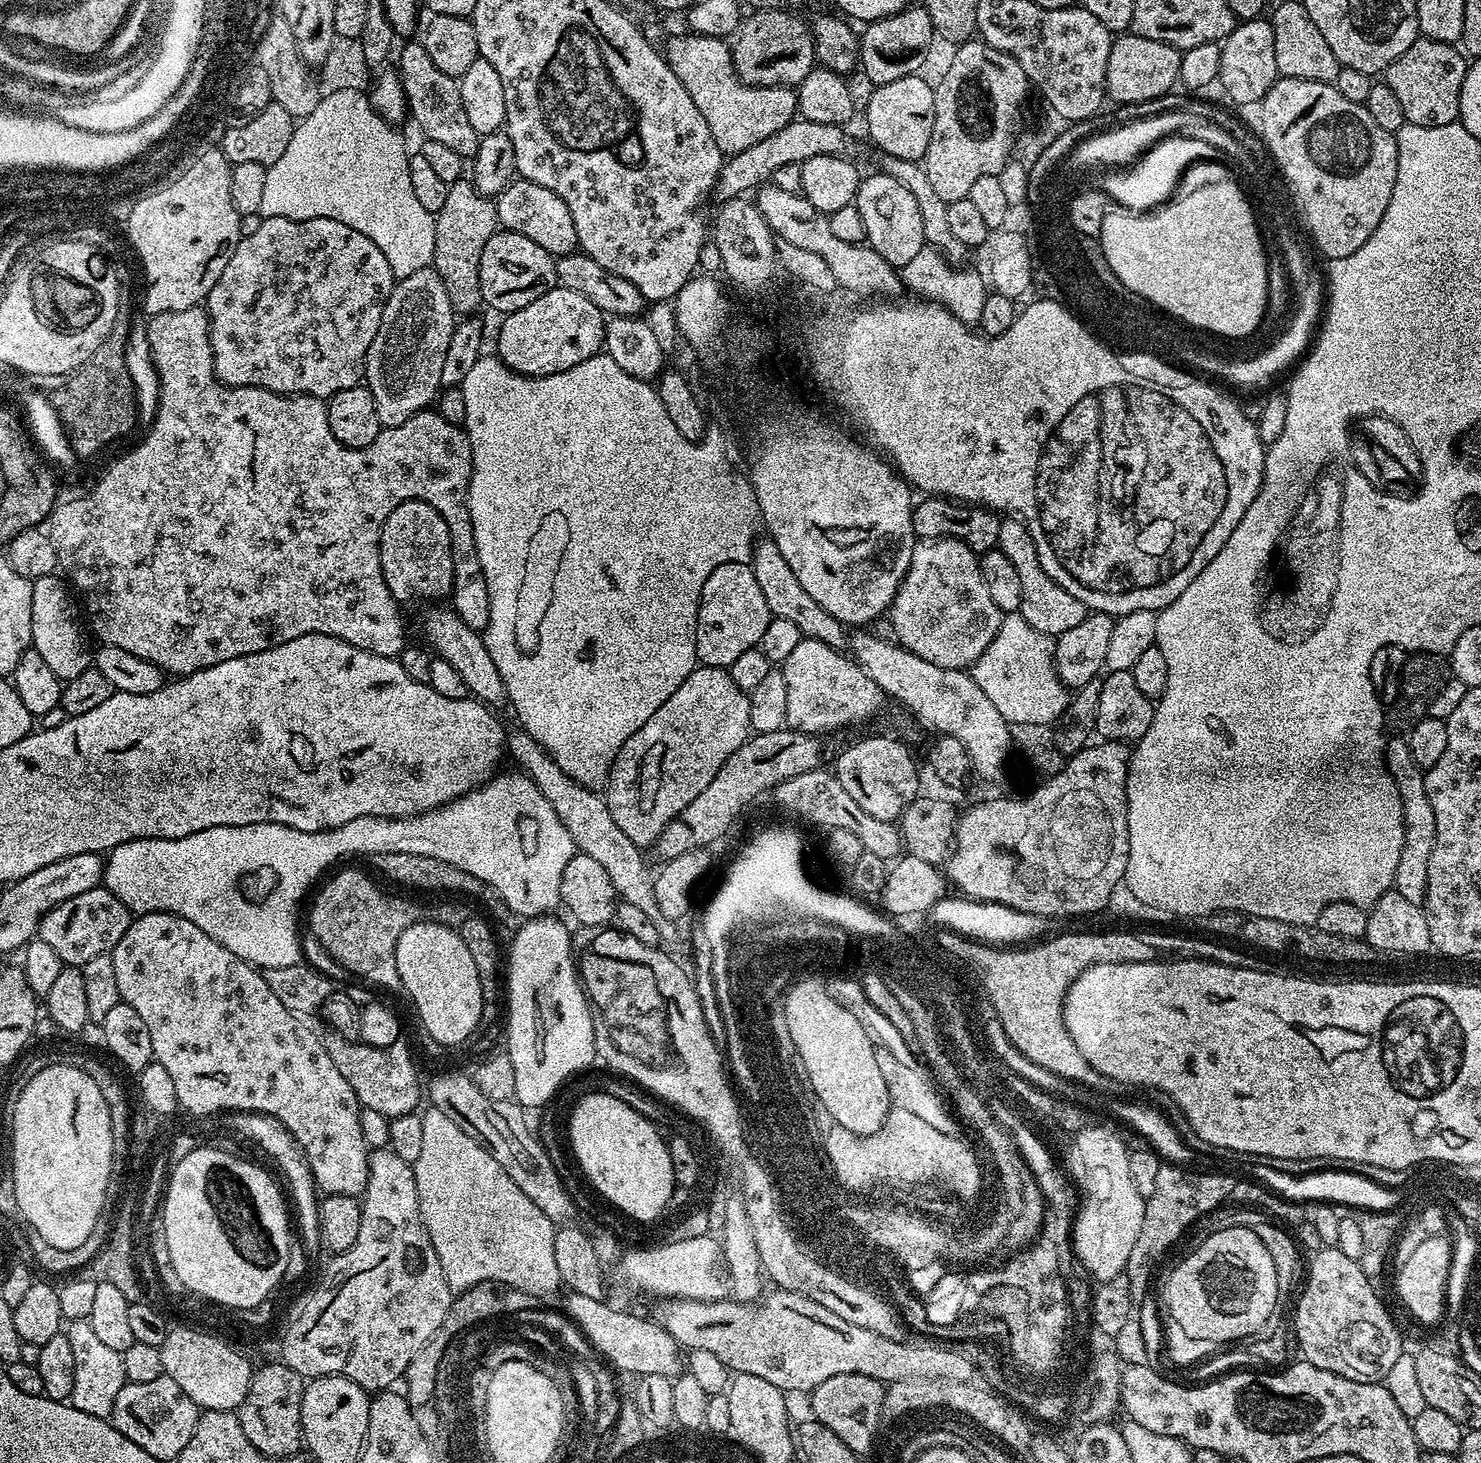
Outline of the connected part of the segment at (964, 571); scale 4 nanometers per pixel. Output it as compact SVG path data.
M922 540L912 549L910 566L900 579L892 607L886 613L892 619L891 635L895 637L901 648L909 648L918 658L926 658L926 662L934 662L934 666L947 668L971 669L977 658L984 653L986 646L994 642L1000 629L1002 613L990 594L986 591L986 582L982 578L982 570L977 553L967 548L961 540Z

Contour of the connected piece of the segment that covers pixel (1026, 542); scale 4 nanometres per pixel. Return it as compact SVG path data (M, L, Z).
M1001 519L996 547L1002 554L1006 554L1006 558L1010 558L1010 566L1014 566L1018 574L1022 586L1022 602L1018 615L1026 618L1026 622L1030 622L1034 630L1055 638L1066 634L1066 630L1078 626L1078 622L1089 616L1090 610L1086 605L1078 602L1078 598L1074 598L1070 590L1062 590L1062 586L1058 586L1058 582L1050 578L1046 570L1042 570L1042 558L1038 558L1038 546L1034 546L1034 538L1030 538L1030 530L1024 525L1023 520Z

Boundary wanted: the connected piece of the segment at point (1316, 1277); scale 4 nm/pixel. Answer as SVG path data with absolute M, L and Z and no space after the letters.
M1335 1246L1321 1247L1319 1251L1313 1251L1310 1258L1308 1277L1304 1280L1304 1289L1296 1300L1296 1313L1292 1316L1296 1340L1304 1355L1301 1357L1307 1363L1318 1366L1318 1370L1330 1370L1330 1374L1338 1374L1354 1382L1383 1381L1406 1346L1400 1341L1400 1332L1391 1314L1384 1309L1379 1294L1372 1289L1373 1281L1368 1280L1362 1272L1358 1260L1346 1258L1346 1254L1342 1254L1342 1250Z

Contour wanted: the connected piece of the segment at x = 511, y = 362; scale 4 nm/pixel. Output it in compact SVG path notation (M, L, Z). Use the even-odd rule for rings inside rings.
M552 288L542 294L542 298L534 298L530 306L509 312L501 320L504 321L496 336L495 351L505 364L525 376L549 376L570 370L570 366L586 362L586 358L597 355L604 348L604 313L590 302L590 298L582 298L582 294L574 294L574 290Z

